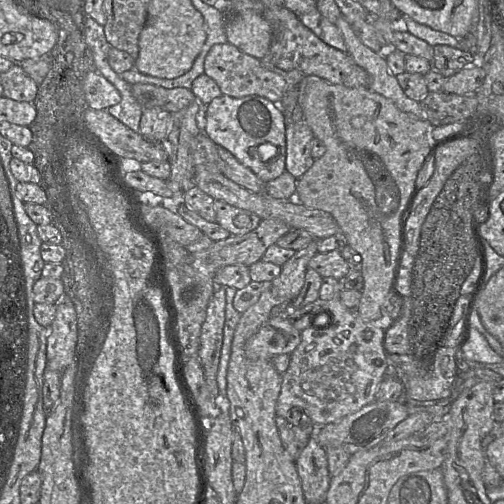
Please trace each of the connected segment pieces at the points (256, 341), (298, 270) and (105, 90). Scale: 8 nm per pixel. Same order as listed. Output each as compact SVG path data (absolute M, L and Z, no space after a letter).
M272 317L245 344L246 356L251 360L272 360L281 354L291 354L301 342L301 332L287 317Z
M313 239L281 266L279 276L271 281L271 291L277 299L293 301L298 296L304 284L308 262L317 253L317 240Z
M96 70L89 71L83 82L77 82L77 87L82 99L86 98L88 107L92 109L106 110L122 100L115 86Z

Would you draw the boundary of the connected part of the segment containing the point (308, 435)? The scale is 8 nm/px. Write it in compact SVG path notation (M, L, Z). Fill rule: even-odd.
M298 407L290 409L285 417L277 417L277 426L282 444L294 461L318 429L306 412Z

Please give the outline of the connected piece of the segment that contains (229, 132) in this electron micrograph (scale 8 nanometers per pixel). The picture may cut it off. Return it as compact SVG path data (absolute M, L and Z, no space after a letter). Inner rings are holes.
M222 95L206 107L205 133L217 145L228 150L242 165L264 183L279 177L285 169L286 122L278 104L249 95L234 98Z

